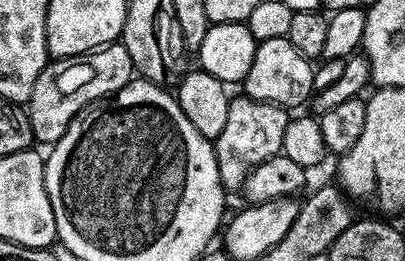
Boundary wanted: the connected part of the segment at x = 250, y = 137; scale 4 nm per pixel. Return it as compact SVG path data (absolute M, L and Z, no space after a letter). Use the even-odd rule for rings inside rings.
M240 94L231 99L229 117L225 120L225 129L213 141L217 157L217 173L221 173L221 185L224 192L238 192L244 181L257 169L261 161L269 161L269 157L280 154L285 141L285 125L289 118L288 108L279 107L275 103L266 103Z

